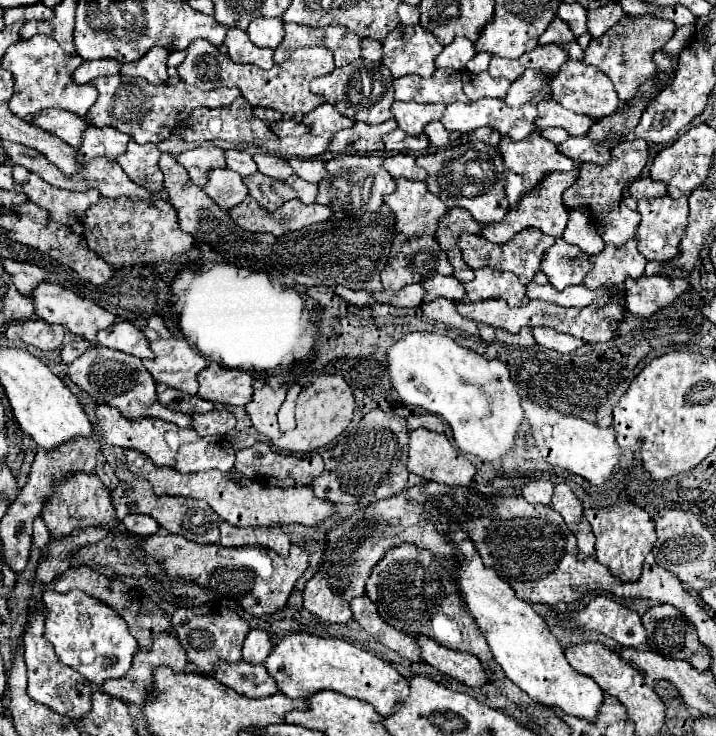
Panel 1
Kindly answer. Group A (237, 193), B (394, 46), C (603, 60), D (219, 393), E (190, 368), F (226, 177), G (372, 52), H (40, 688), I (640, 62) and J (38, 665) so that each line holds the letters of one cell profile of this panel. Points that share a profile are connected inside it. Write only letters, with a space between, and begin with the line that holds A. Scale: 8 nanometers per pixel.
A F
B
C I
D
E
G
H J

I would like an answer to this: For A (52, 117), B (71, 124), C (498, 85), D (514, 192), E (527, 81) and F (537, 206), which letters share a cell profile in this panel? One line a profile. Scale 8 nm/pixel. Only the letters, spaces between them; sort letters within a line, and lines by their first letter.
A B
C
D
E
F

